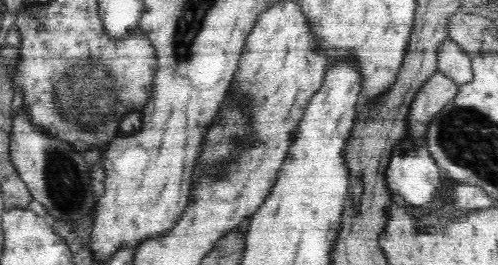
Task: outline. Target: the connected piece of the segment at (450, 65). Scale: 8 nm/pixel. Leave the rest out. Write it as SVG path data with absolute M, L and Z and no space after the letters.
M447 38L437 49L437 65L439 72L452 79L457 85L469 83L473 79L471 65L472 55L463 51L450 38Z

